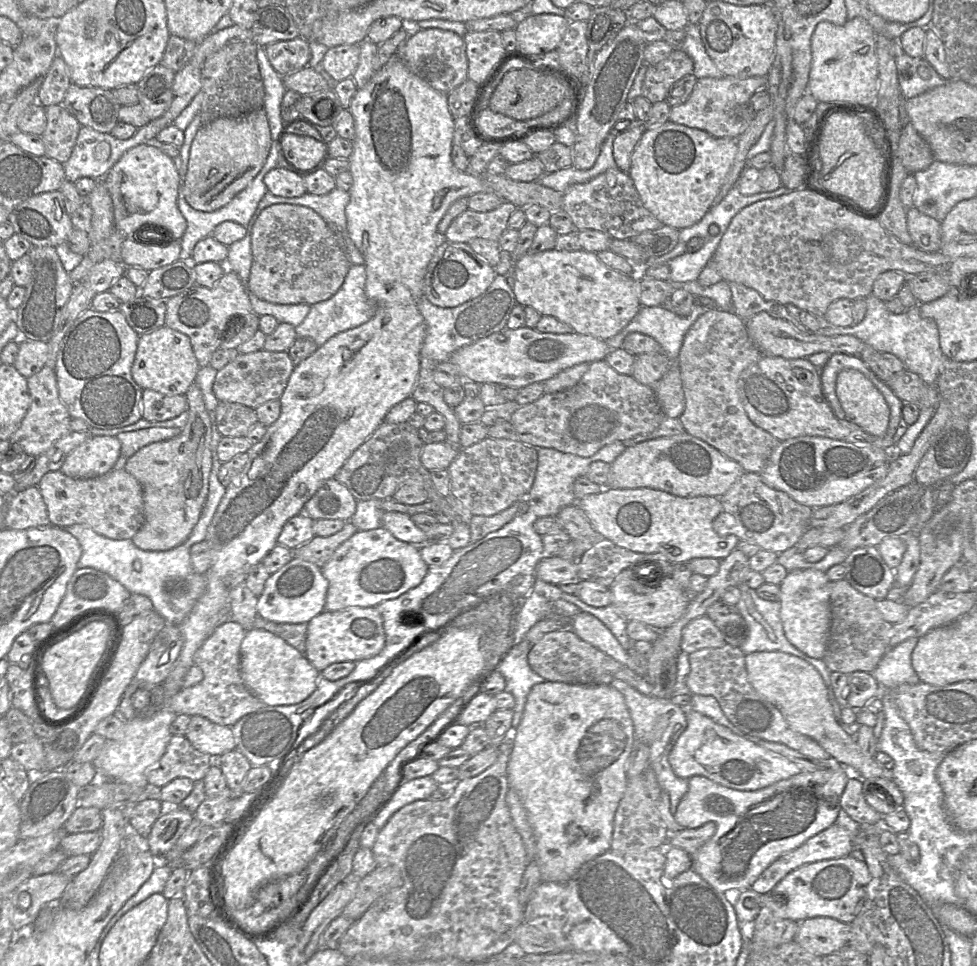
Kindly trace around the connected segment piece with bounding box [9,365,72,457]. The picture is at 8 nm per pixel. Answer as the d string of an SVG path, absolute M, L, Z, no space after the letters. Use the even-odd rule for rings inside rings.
M44 366L38 373L27 378L30 406L20 427L10 437L12 452L24 452L38 457L47 451L54 442L71 431L70 416L58 393L57 378L53 367Z

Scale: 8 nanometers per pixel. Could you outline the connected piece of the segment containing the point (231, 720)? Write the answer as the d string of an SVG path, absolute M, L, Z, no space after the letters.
M228 620L215 629L196 651L193 662L203 674L203 680L189 688L181 689L170 699L166 707L177 715L202 716L211 722L232 727L245 715L264 706L243 683L240 675L240 647L246 630L233 620Z

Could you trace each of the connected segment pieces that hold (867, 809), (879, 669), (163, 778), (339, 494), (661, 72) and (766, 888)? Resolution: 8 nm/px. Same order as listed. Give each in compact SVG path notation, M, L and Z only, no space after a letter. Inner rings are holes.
M860 777L848 780L839 804L841 809L859 825L877 824L882 819L882 815L866 802Z
M911 637L883 655L876 668L871 673L882 690L891 690L901 684L917 684L918 675L911 664L911 656L918 643L917 637Z
M172 735L164 754L148 770L152 789L161 788L176 778L202 781L210 768L210 755L195 749L185 736Z
M335 478L325 481L304 505L303 513L313 520L349 521L356 511L357 500L347 487Z
M673 49L666 59L647 67L642 86L642 96L652 105L665 100L671 86L684 76L691 75L693 68L693 60L682 49Z
M833 824L773 862L750 889L760 895L768 895L791 871L822 860L844 858L853 854L854 850L855 842L852 835L845 828Z

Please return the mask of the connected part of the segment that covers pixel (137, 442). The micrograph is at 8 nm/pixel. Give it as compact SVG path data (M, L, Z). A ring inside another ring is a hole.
M152 427L123 432L118 434L116 437L121 443L121 456L128 459L144 446L172 439L180 435L180 433L181 428L177 427Z

